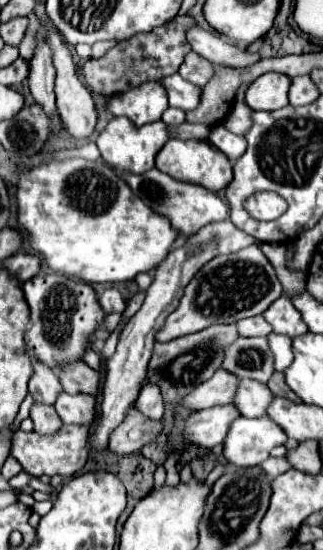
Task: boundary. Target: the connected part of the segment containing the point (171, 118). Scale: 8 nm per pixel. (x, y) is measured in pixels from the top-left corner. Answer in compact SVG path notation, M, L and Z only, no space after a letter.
M169 107L169 109L163 113L161 121L167 123L167 125L181 125L181 123L185 121L185 111L175 109L175 107Z

